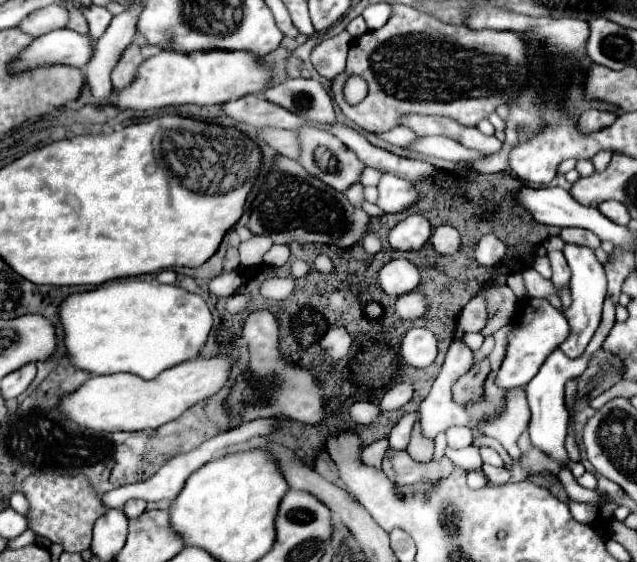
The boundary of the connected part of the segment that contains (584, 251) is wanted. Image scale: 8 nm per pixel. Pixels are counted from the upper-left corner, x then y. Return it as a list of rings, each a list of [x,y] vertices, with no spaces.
[[[564,243],[564,249],[562,249],[566,261],[568,261],[568,267],[572,271],[572,279],[570,279],[570,291],[572,291],[572,305],[568,309],[564,309],[560,300],[555,295],[550,295],[547,300],[557,309],[560,309],[562,313],[566,313],[568,321],[570,321],[570,327],[572,327],[572,333],[570,333],[570,339],[566,339],[560,349],[564,351],[566,357],[580,357],[586,349],[586,345],[590,343],[598,323],[600,323],[600,315],[602,315],[602,303],[604,303],[604,297],[606,297],[606,275],[604,275],[604,267],[602,263],[596,259],[594,255],[594,249],[590,247],[578,247],[578,245],[572,245],[572,243]]]

